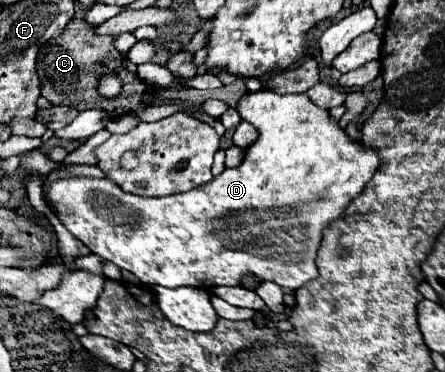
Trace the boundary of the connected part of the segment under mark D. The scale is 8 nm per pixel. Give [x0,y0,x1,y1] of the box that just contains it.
[46,89,380,289]

